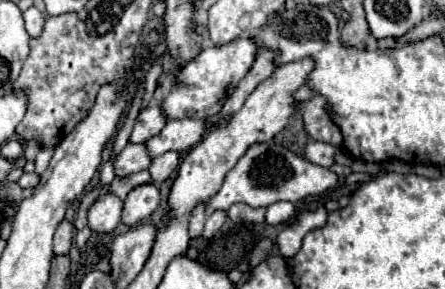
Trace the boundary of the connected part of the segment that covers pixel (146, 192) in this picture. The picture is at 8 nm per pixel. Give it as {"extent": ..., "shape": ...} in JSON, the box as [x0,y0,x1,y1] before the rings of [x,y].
{"extent":[121,182,159,226],"shape":[[[149,182],[133,188],[127,198],[123,200],[123,216],[121,220],[127,226],[133,226],[153,214],[153,210],[159,206],[159,188]]]}

